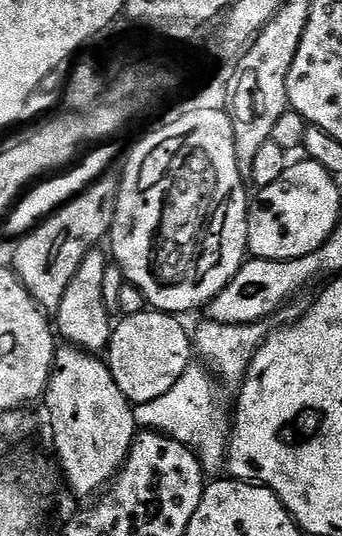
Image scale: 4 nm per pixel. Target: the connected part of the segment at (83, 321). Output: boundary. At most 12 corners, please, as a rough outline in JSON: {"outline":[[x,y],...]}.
{"outline":[[86,253],[54,312],[59,338],[89,353],[114,326],[103,301],[110,259]]}

